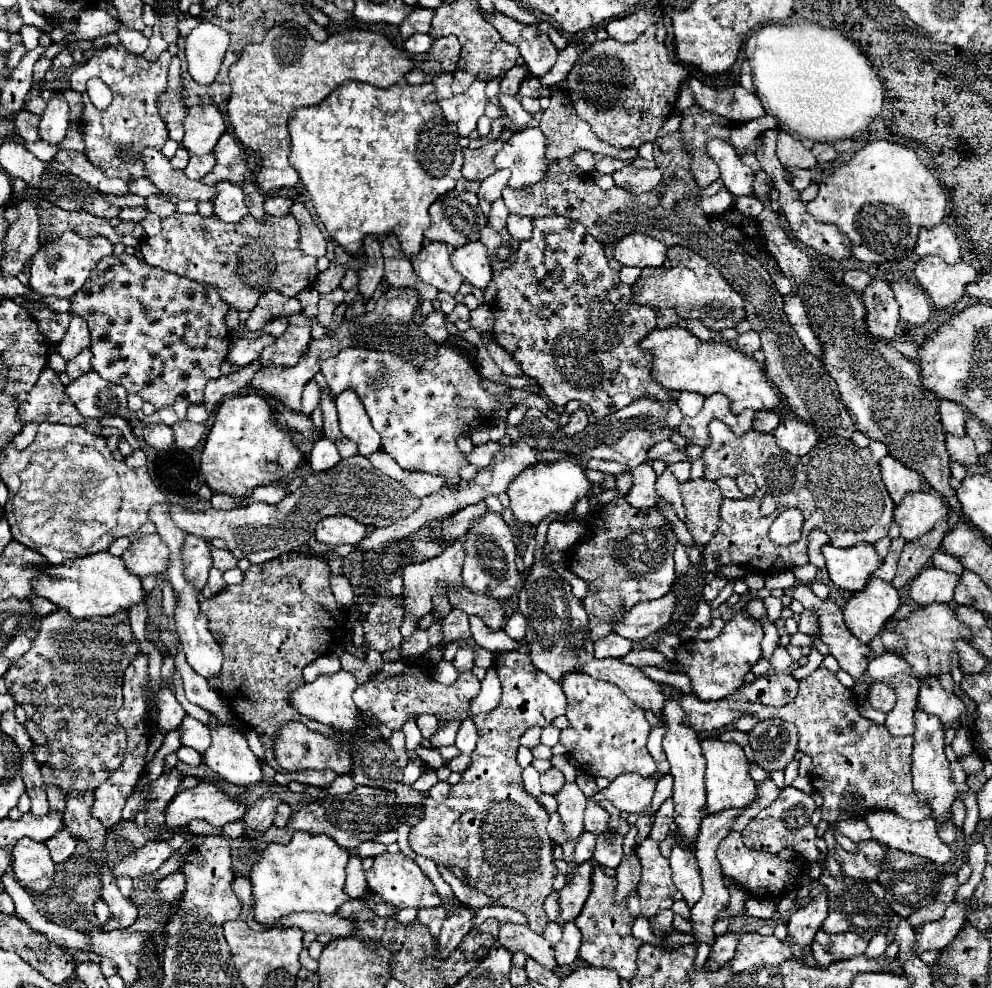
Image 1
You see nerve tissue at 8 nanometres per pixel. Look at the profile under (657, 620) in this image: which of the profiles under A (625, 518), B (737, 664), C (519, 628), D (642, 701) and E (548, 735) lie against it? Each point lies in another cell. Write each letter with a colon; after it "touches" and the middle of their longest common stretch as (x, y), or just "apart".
A: touches (636, 604)
B: apart
C: apart
D: apart
E: apart

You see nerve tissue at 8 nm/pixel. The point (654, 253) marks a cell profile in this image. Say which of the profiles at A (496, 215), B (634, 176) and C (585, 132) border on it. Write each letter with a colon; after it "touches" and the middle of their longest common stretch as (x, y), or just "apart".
A: apart
B: apart
C: touches (643, 234)

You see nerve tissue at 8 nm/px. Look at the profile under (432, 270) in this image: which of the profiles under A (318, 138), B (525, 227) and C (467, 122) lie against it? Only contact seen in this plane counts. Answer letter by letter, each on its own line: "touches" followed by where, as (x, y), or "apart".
A: touches (419, 251)
B: apart
C: apart

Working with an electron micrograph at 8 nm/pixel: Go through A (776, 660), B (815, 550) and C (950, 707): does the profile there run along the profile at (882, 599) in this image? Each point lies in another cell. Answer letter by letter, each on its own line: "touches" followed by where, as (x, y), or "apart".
A: apart
B: apart
C: apart

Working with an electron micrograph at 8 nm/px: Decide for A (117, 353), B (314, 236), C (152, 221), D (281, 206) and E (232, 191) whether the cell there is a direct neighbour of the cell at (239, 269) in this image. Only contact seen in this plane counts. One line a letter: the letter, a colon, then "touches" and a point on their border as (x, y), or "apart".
A: touches (190, 278)
B: touches (298, 238)
C: touches (158, 232)
D: touches (277, 216)
E: touches (229, 222)

